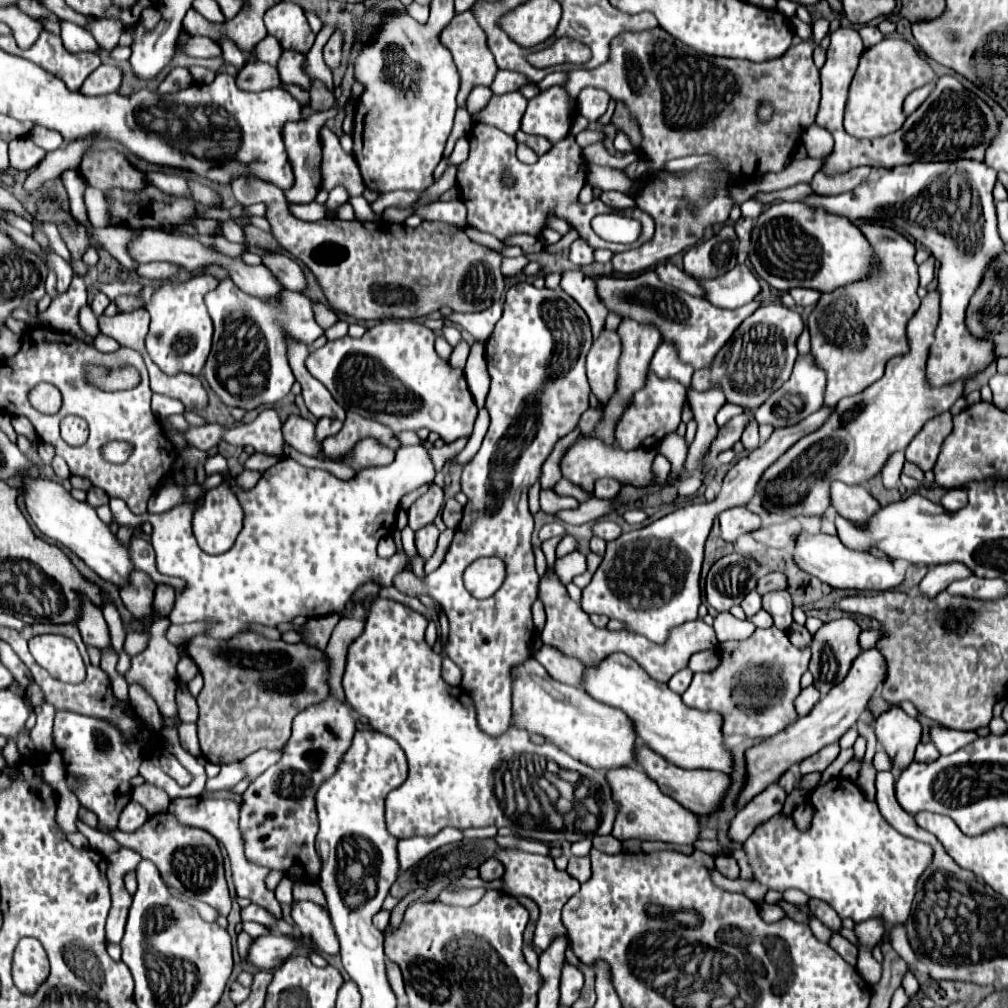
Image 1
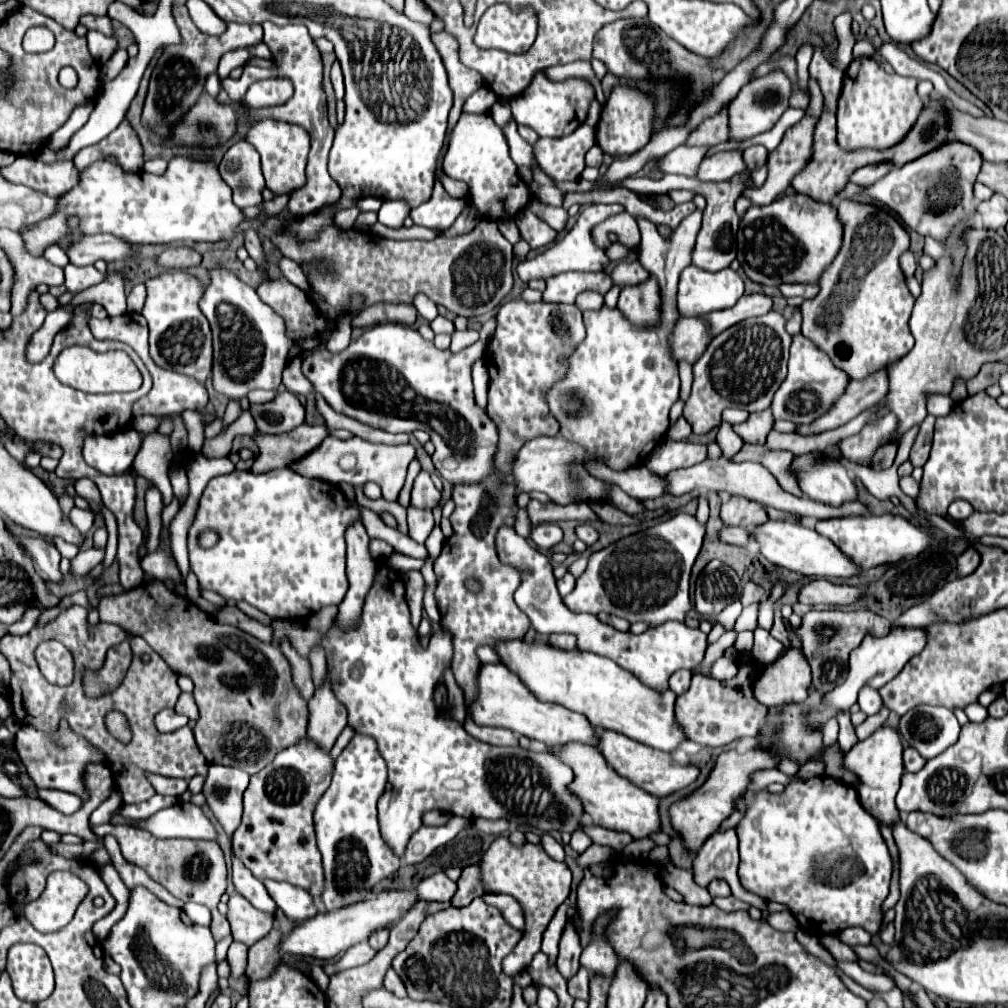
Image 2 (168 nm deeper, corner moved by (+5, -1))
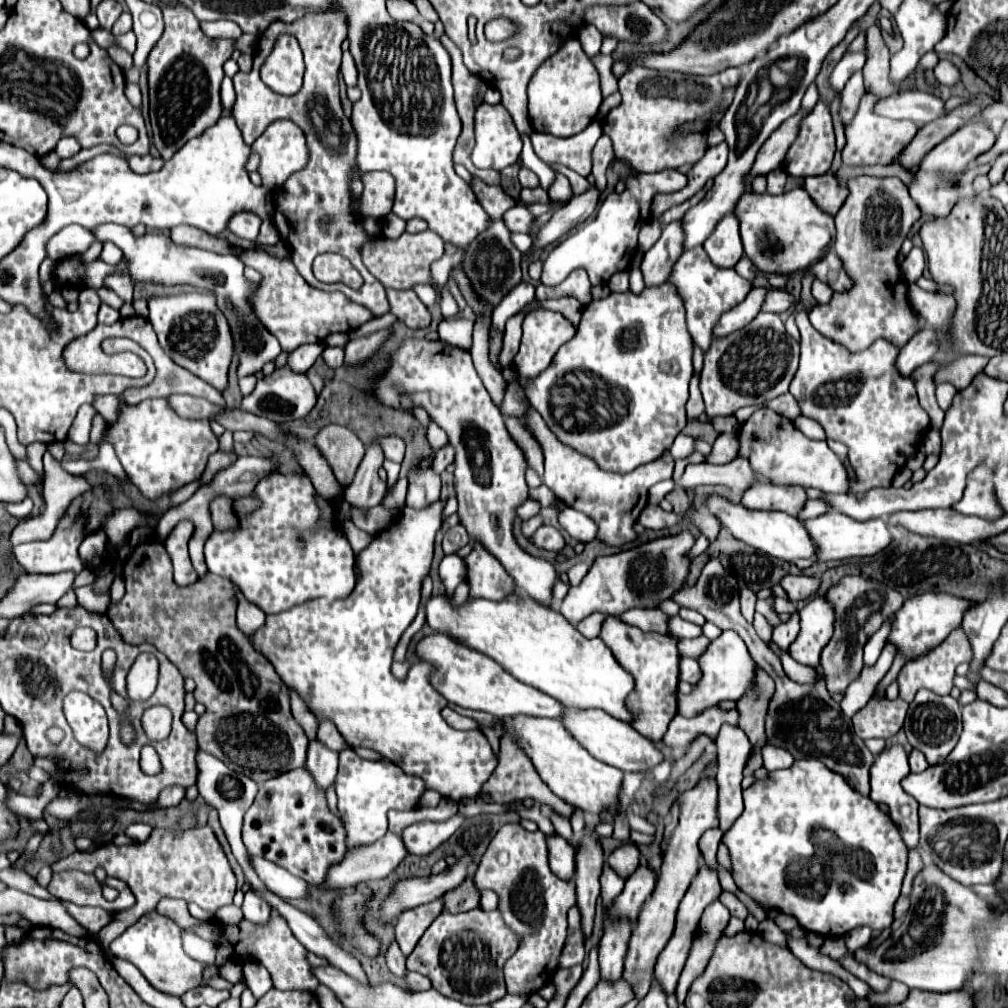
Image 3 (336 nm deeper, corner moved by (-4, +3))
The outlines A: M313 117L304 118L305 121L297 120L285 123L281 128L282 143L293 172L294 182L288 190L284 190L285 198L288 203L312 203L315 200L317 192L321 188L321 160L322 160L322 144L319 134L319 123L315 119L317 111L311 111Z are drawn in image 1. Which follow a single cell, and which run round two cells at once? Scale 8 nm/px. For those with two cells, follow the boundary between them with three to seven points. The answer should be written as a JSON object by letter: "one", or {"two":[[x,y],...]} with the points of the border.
{"A":"one"}

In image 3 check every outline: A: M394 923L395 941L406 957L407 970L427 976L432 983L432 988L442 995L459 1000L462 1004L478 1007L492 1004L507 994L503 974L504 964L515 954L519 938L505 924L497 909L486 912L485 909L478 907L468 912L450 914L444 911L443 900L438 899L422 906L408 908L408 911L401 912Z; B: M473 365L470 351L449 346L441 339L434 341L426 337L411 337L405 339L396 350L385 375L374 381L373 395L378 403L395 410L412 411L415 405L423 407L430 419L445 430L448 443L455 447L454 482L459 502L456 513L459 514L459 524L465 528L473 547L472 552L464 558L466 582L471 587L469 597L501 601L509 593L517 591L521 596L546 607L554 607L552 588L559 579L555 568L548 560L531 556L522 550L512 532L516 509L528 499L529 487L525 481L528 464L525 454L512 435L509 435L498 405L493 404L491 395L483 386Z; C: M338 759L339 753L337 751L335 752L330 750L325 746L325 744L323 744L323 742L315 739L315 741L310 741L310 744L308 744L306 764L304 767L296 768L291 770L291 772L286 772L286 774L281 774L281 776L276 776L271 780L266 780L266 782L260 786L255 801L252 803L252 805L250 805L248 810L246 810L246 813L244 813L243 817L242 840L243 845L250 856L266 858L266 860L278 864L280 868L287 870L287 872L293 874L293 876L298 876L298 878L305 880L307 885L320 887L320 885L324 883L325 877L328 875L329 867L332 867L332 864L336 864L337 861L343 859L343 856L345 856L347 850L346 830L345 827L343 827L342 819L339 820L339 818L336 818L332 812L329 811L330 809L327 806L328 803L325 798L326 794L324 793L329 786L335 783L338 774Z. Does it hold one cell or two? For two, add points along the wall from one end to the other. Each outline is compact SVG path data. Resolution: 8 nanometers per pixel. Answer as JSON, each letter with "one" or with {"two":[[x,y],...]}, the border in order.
{"A":{"two":[[444,911],[424,930],[412,950],[405,956]]},"B":{"two":[[471,541],[477,540],[498,561],[514,581],[514,588],[516,590]]},"C":{"two":[[304,766],[315,780],[316,785],[323,791]]}}

